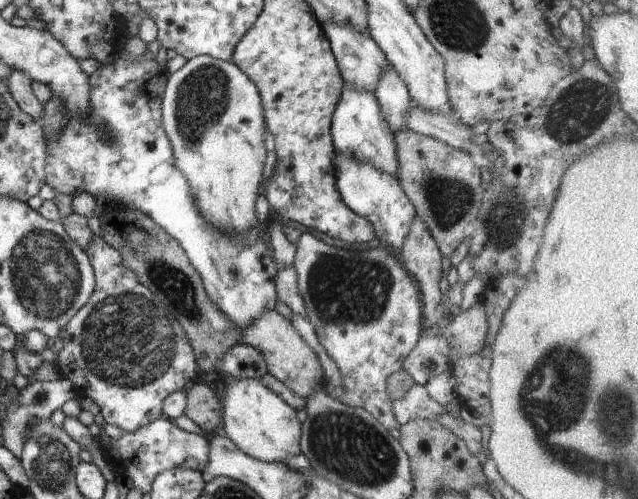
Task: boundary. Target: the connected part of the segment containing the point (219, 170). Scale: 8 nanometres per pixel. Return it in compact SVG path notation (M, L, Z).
M199 55L169 74L162 94L162 127L173 147L175 165L186 176L201 216L223 235L242 235L258 224L255 203L263 180L267 149L264 143L265 113L254 82L233 64Z

